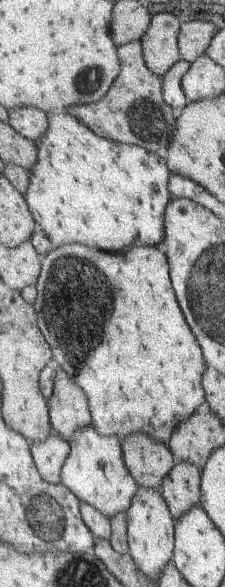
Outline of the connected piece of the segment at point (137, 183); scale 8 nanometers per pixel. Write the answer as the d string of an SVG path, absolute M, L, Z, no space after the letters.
M50 111L48 113L48 120L49 129L47 133L37 141L39 150L38 160L30 169L30 186L25 196L36 222L48 233L55 247L65 244L82 243L83 245L87 245L87 247L93 247L93 249L117 253L128 250L133 246L141 247L163 244L165 235L165 212L169 202L173 200L168 188L173 173L168 166L165 153L150 152L144 147L126 144L99 135L89 126L86 126L76 115L73 115L71 111Z

